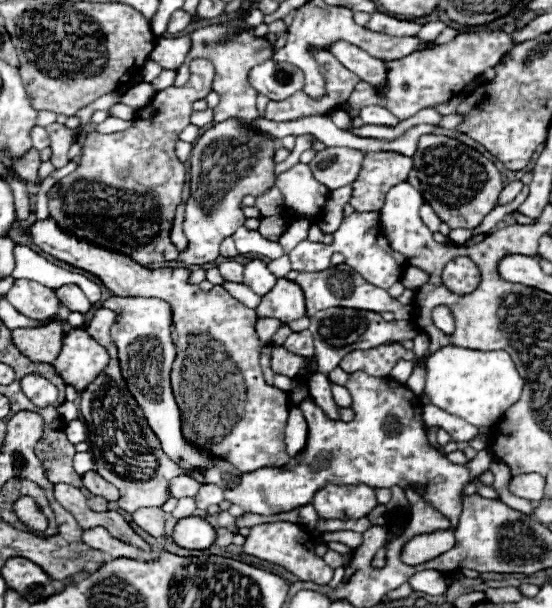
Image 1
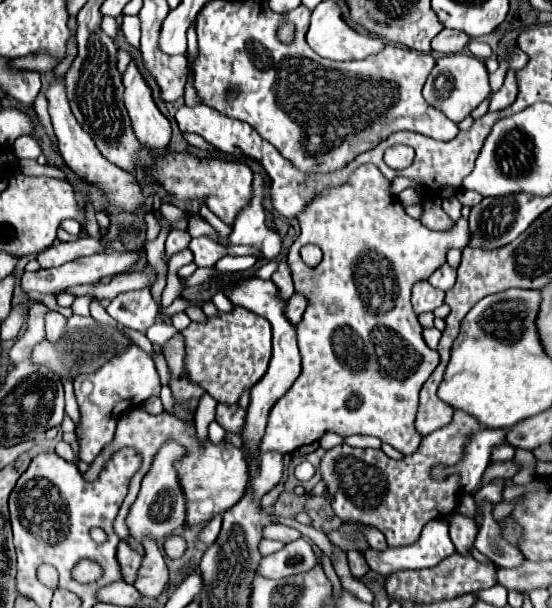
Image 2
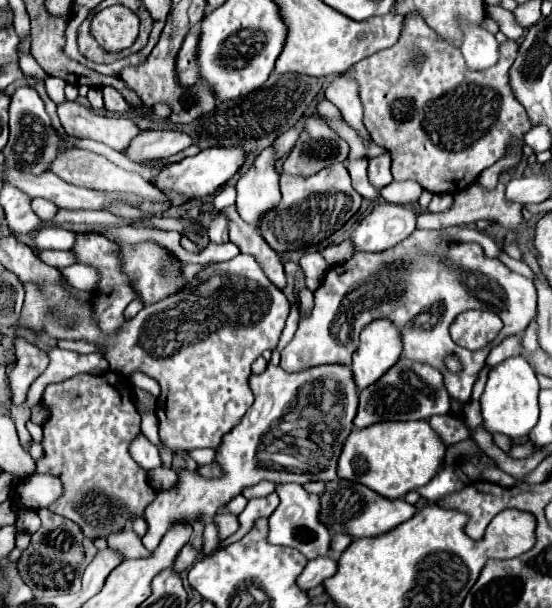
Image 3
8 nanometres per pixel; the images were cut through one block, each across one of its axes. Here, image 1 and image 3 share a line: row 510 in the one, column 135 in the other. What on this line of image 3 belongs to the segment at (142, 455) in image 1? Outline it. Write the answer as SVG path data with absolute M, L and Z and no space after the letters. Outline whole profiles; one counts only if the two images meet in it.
M78 102L58 104L58 116L66 134L104 142L118 152L128 148L130 140L140 134L140 128L130 118L104 116L92 108L84 108Z

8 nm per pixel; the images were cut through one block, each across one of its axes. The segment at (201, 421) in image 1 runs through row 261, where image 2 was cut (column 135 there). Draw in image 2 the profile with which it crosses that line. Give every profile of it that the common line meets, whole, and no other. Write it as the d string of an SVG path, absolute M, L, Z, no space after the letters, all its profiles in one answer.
M134 60L128 64L122 82L126 86L124 102L138 140L146 144L150 150L154 150L156 154L160 154L170 142L170 134L172 134L170 122L158 110L152 96L152 88L144 80Z

